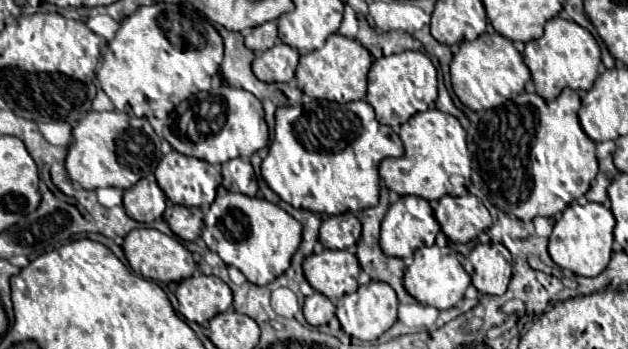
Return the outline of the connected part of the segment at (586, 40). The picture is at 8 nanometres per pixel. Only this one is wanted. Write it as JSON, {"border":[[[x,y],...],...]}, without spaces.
{"border":[[[556,16],[546,22],[542,38],[526,44],[524,62],[532,72],[536,94],[544,100],[554,100],[566,86],[574,90],[590,90],[600,74],[600,46],[586,28]]]}

